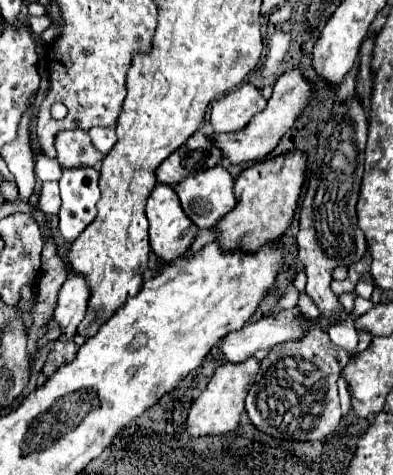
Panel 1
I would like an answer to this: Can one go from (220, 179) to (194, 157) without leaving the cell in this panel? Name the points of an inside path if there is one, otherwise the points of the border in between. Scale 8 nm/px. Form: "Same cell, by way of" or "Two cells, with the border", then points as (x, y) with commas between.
Two cells, with the border (175, 187), (188, 176), (196, 175), (198, 172), (203, 172), (218, 164), (224, 164)

